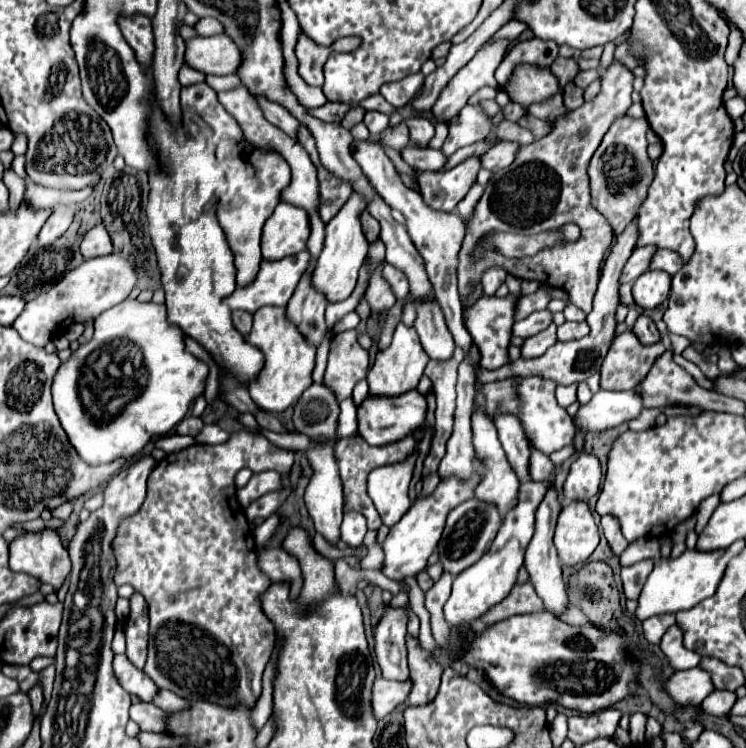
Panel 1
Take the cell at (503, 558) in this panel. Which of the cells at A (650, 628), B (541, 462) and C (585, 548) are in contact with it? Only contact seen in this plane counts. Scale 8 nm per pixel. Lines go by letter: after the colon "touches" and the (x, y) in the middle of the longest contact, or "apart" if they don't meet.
A: apart
B: touches (542, 480)
C: apart

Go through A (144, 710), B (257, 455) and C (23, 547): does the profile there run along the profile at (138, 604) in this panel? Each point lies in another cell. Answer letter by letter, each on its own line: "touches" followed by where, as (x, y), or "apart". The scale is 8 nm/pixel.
A: apart
B: touches (148, 625)
C: apart

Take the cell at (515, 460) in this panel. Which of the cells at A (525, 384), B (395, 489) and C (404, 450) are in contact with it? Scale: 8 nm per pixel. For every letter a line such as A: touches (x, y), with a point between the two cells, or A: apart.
A: touches (519, 424)
B: apart
C: apart

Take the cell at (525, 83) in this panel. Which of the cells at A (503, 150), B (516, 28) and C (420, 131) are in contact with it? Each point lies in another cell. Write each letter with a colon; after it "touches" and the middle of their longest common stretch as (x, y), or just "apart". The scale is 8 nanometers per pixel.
A: apart
B: apart
C: apart

